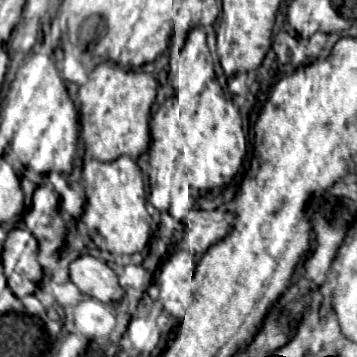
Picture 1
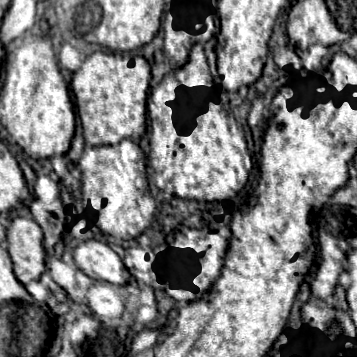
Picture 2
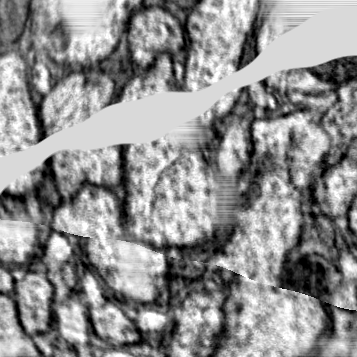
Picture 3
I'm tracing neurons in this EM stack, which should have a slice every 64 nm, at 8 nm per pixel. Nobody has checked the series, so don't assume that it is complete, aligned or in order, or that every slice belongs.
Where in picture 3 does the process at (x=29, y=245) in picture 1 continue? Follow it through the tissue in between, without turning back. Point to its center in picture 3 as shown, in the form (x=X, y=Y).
(x=33, y=294)

